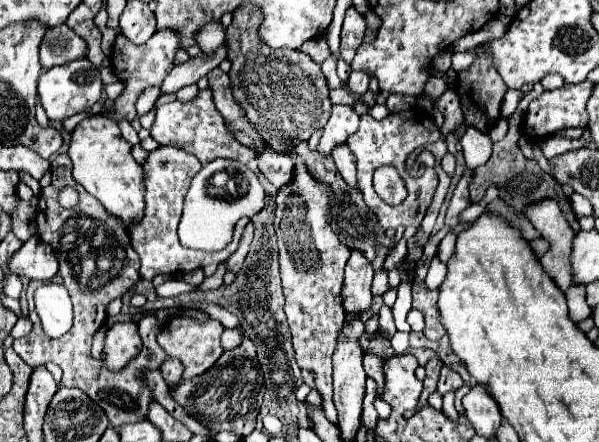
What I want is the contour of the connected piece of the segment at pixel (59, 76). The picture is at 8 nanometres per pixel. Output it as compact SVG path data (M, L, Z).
M77 59L77 61L65 63L65 65L51 67L43 75L39 75L37 93L39 93L39 101L41 101L47 117L51 121L59 123L75 113L91 111L93 103L97 103L97 99L101 97L101 89L103 89L103 83L101 83L99 69L95 69L95 65L89 59Z

